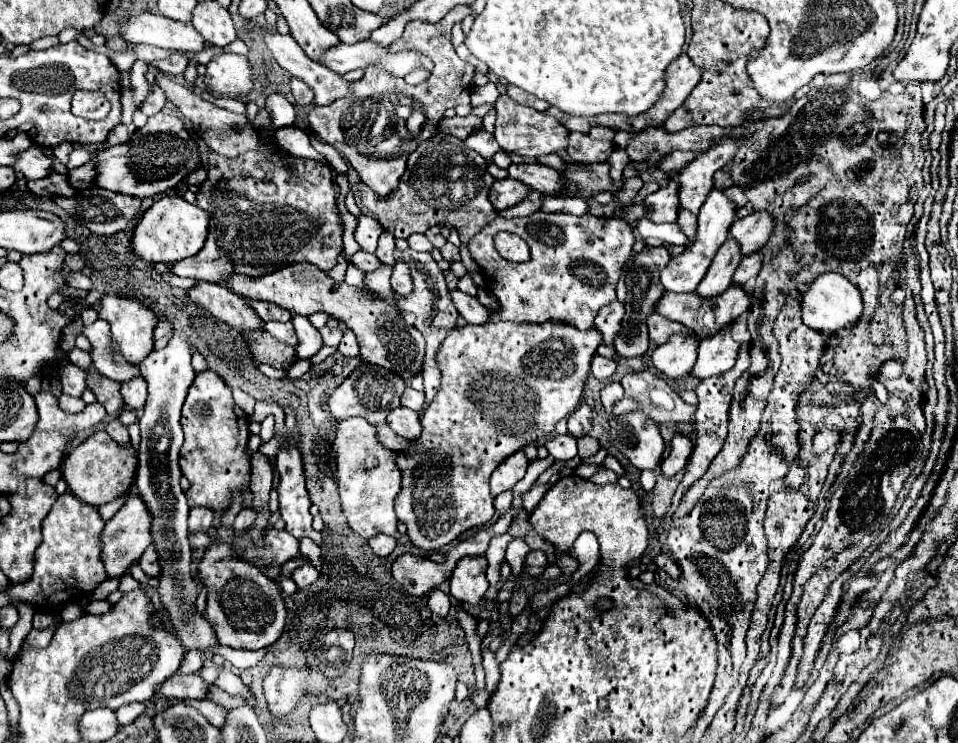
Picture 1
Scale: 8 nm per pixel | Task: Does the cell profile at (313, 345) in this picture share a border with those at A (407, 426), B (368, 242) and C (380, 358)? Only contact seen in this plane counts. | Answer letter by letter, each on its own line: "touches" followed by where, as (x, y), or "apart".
A: apart
B: apart
C: touches (300, 315)

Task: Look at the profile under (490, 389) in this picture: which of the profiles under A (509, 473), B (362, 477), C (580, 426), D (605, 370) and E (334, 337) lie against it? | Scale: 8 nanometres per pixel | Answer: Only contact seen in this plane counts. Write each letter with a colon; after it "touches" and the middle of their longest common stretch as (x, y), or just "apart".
A: touches (496, 467)
B: touches (401, 487)
C: touches (574, 410)
D: touches (591, 363)
E: apart

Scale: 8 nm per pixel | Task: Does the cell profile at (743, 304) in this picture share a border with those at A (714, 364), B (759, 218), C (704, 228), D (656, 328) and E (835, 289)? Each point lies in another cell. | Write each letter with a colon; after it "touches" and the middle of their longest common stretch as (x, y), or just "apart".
A: touches (714, 333)
B: apart
C: touches (680, 292)
D: touches (678, 323)
E: apart

